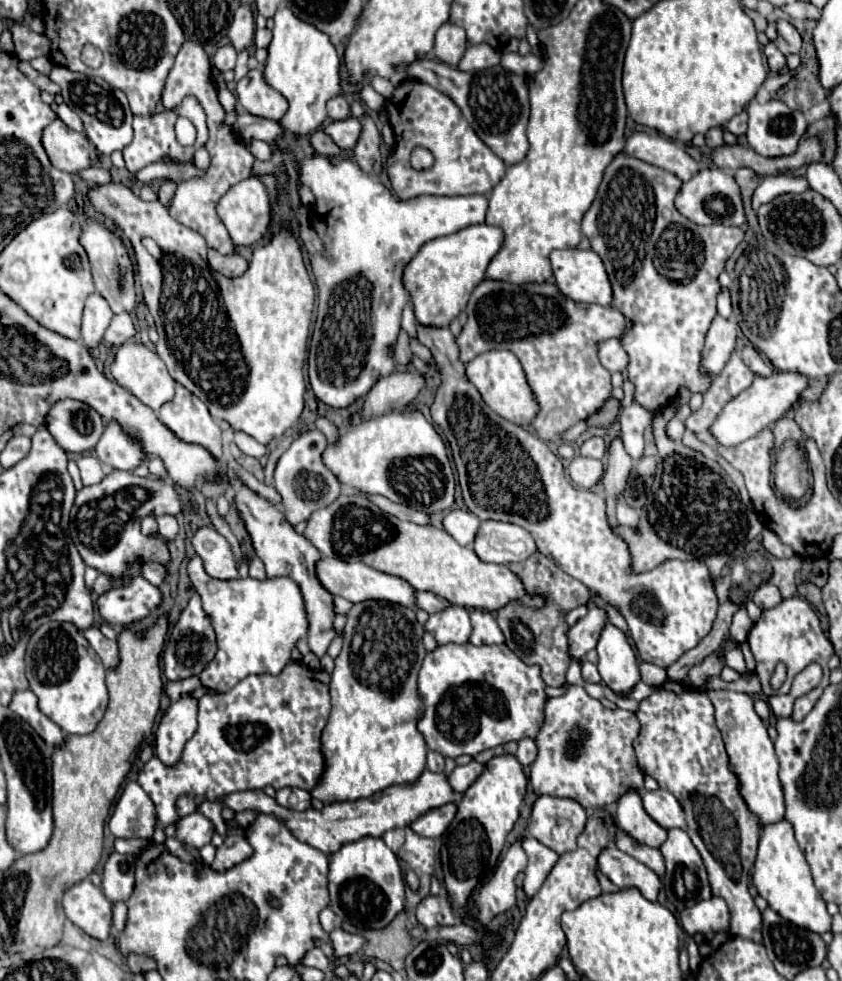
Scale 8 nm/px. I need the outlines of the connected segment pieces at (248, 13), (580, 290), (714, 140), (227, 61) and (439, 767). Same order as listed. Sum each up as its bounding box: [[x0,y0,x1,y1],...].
[[229,5,255,51],[549,249,611,305],[705,127,725,149],[213,45,237,71],[427,751,445,773]]

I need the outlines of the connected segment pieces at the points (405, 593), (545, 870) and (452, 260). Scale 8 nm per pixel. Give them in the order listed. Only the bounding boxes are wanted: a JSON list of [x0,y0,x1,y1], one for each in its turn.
[[315,557,415,607],[519,835,559,897],[403,223,505,325]]

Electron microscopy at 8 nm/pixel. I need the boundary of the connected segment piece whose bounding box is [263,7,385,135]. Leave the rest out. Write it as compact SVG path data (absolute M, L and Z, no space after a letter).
M289 7L279 9L273 19L275 19L273 41L269 45L267 67L263 73L265 81L289 101L289 111L281 119L281 125L287 133L295 135L313 133L327 119L327 109L325 109L327 101L337 95L345 95L347 99L362 100L371 109L380 111L385 99L371 85L365 85L360 92L353 94L347 94L341 89L341 75L339 75L341 61L327 33L319 31L311 23L301 21Z

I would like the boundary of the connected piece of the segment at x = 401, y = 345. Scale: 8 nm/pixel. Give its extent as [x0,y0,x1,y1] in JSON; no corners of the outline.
[395,331,411,365]

